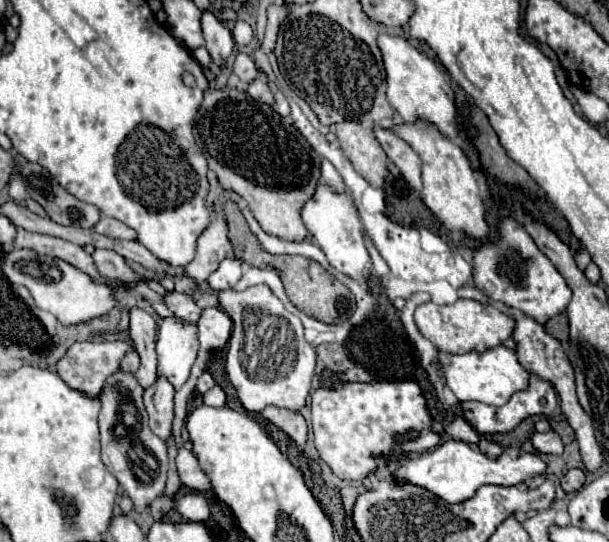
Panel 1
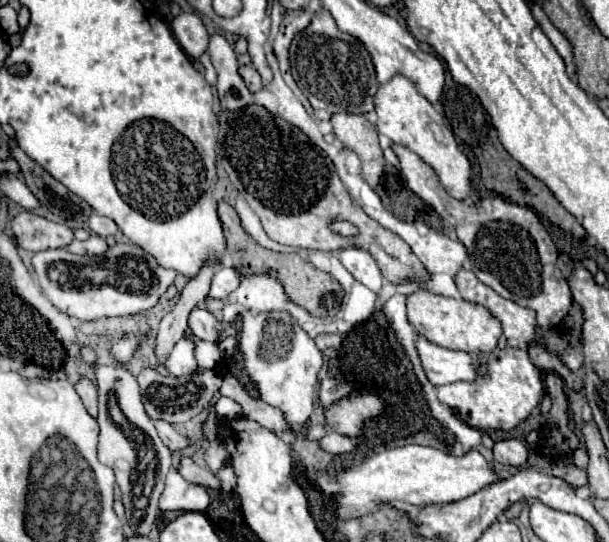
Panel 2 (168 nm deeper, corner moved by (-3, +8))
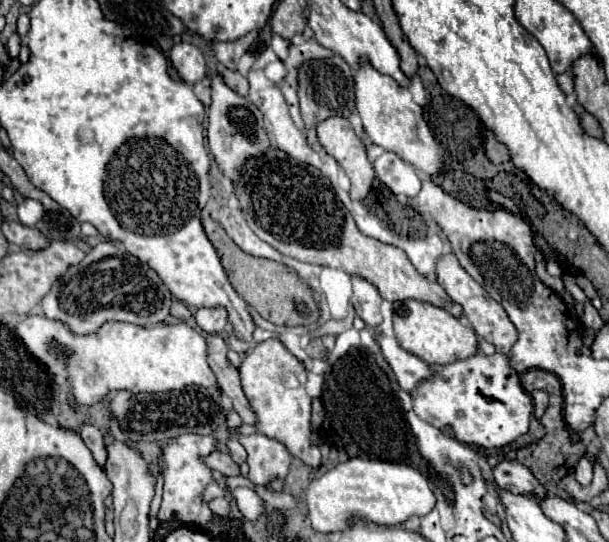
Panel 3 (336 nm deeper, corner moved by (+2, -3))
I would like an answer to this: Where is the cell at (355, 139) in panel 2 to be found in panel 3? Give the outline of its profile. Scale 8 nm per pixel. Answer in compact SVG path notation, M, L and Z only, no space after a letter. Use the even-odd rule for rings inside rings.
M331 117L317 125L317 139L323 149L343 167L351 179L351 199L361 201L371 191L375 177L373 165L367 159L365 145L353 133L351 123L345 117Z

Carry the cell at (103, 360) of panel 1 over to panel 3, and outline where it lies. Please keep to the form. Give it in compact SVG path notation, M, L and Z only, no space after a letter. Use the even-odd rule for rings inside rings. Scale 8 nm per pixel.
M83 425L79 435L81 435L83 443L91 449L93 459L97 461L97 465L99 465L101 469L105 469L107 449L105 449L105 439L103 439L103 433L101 433L97 427L93 427L93 425Z

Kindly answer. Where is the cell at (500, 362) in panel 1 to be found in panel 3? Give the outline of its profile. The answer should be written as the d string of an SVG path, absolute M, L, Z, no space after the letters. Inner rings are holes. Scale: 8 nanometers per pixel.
M392 312L384 315L384 320L381 326L381 333L377 335L377 343L381 347L381 353L383 353L383 359L389 363L389 367L393 369L395 377L397 377L397 383L401 389L405 391L415 391L417 383L425 377L429 377L433 371L431 367L421 361L419 357L407 353L395 339L395 334L392 324Z

